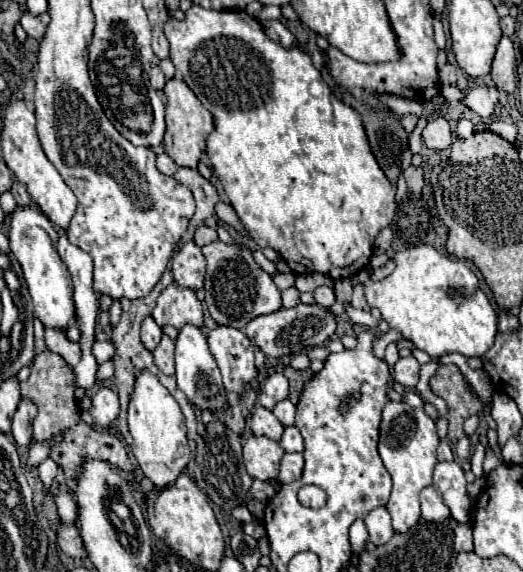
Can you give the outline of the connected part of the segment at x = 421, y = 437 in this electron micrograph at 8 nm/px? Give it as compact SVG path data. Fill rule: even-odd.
M390 401L384 407L378 453L392 477L392 495L386 509L390 511L392 527L398 533L406 533L420 519L418 495L424 487L432 485L432 471L434 465L438 463L436 449L438 449L436 423L424 413L424 409L414 409L408 403L396 403L396 401Z

